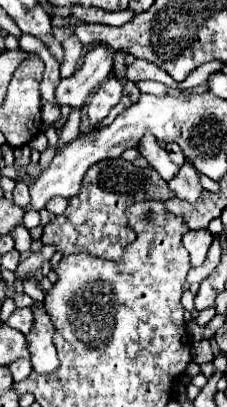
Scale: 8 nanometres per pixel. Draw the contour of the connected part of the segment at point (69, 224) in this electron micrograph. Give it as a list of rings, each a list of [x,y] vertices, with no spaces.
[[[123,158],[101,160],[87,170],[79,194],[69,198],[67,210],[61,216],[53,218],[44,228],[41,242],[55,246],[57,252],[61,252],[63,256],[89,254],[111,262],[119,262],[125,254],[125,248],[137,238],[127,222],[127,208],[141,200],[169,198],[173,198],[173,192],[151,166],[139,168]]]

